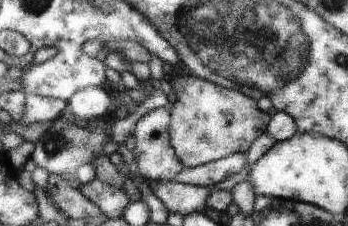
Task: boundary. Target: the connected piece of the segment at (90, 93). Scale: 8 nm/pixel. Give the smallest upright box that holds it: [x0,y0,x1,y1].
[67,87,111,120]

